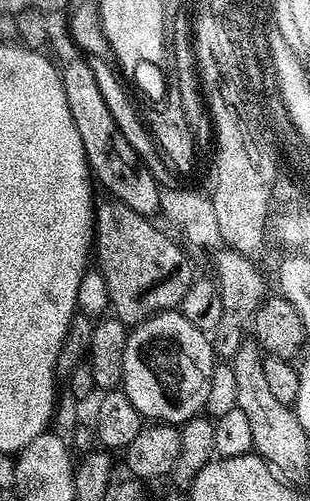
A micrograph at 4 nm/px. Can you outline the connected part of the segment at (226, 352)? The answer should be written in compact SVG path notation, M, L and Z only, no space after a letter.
M228 248L218 249L217 252L218 254L213 258L214 272L212 273L215 275L215 281L223 300L223 316L219 316L219 324L216 330L212 331L211 341L213 353L218 359L232 360L246 339L244 336L245 334L247 336L247 331L250 329L253 314L265 301L267 291L265 291L265 278L261 275L260 268L253 263L254 259L250 255Z

